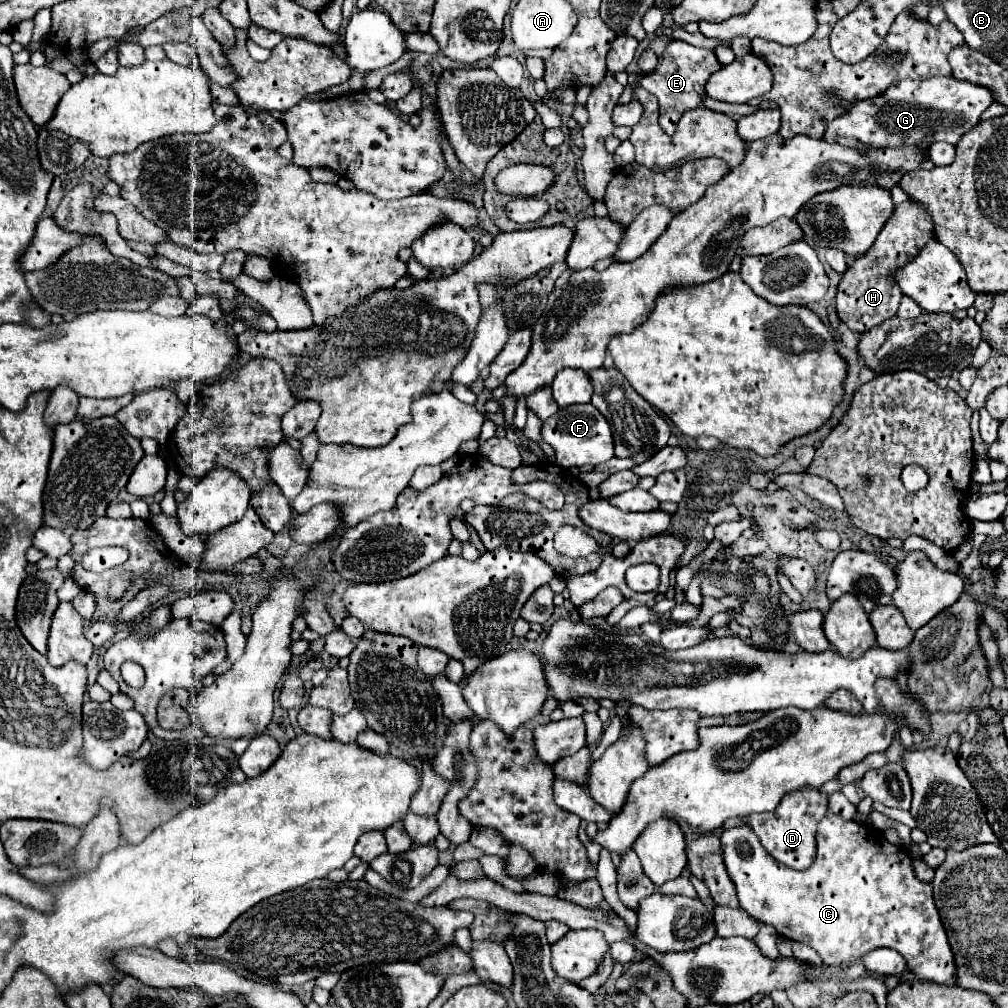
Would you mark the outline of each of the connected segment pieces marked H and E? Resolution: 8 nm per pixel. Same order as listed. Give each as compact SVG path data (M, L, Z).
M912 199L898 205L888 225L884 225L882 233L878 235L878 241L874 241L868 253L856 257L856 261L842 275L836 293L836 311L840 321L852 331L866 333L868 329L894 317L902 299L902 291L894 279L894 273L908 265L930 239L934 239L934 227L930 227L928 211Z
M674 41L668 43L664 55L662 55L662 61L658 63L658 67L644 75L640 79L640 85L650 91L652 95L658 97L658 103L660 103L660 127L672 135L676 131L676 125L680 121L680 117L690 111L690 109L698 109L704 105L704 97L706 97L706 91L704 91L704 85L708 81L708 77L720 69L720 61L716 59L714 51L710 49L700 49L700 47L694 47L694 45L688 45L684 41Z

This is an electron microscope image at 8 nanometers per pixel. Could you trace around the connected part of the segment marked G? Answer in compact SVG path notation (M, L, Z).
M932 77L932 79L906 79L890 85L886 93L870 101L848 103L848 115L834 119L822 141L838 143L840 137L858 139L874 149L900 147L900 145L922 145L930 147L936 141L956 145L964 133L980 123L980 115L994 103L990 89L960 81L954 77Z

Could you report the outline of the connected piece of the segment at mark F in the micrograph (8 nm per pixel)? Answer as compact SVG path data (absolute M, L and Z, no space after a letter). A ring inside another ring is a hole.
M592 403L586 405L570 405L558 409L556 415L548 417L542 423L542 439L554 449L556 463L564 469L570 467L582 467L582 465L600 465L614 457L614 443L612 443L612 431L608 421L598 413L598 409Z

